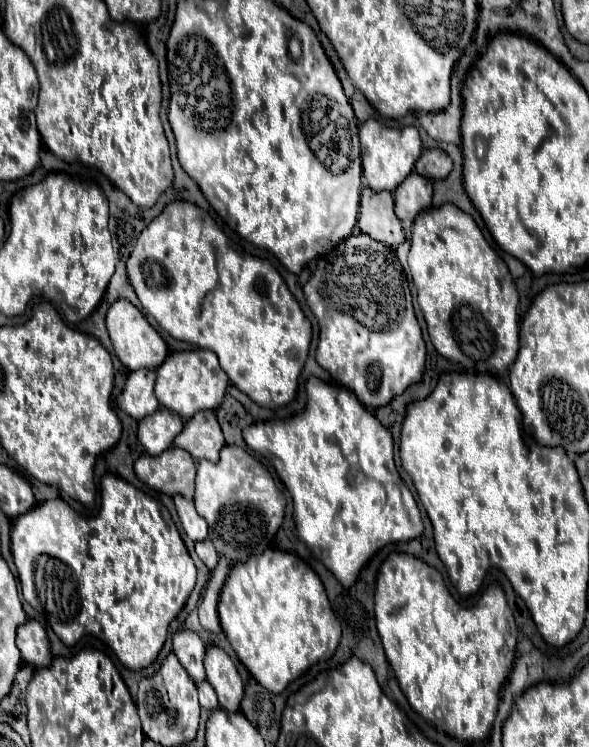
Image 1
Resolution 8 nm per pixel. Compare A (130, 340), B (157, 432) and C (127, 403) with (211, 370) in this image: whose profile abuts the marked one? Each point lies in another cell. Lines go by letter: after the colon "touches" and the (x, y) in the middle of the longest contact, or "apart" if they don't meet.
A: touches (163, 360)
B: touches (173, 411)
C: touches (153, 389)

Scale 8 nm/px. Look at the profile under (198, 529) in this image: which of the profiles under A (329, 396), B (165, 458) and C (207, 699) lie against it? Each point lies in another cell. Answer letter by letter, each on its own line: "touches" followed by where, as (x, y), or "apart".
A: apart
B: touches (183, 496)
C: apart

